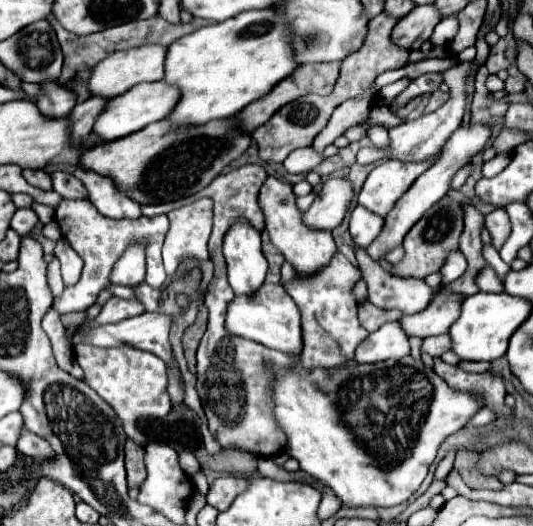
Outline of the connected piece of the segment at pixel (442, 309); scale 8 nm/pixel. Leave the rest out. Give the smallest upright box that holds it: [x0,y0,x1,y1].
[399,289,461,339]

